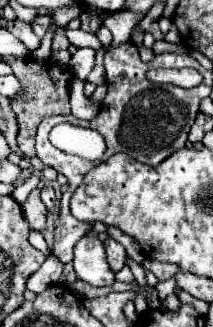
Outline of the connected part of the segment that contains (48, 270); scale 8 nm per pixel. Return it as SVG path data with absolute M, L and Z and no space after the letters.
M50 255L48 259L45 260L44 265L28 279L28 283L26 283L26 287L30 289L30 291L34 291L34 293L40 293L40 291L44 291L46 287L50 287L50 285L55 285L58 283L62 272L63 272L64 264L60 262L55 256Z

